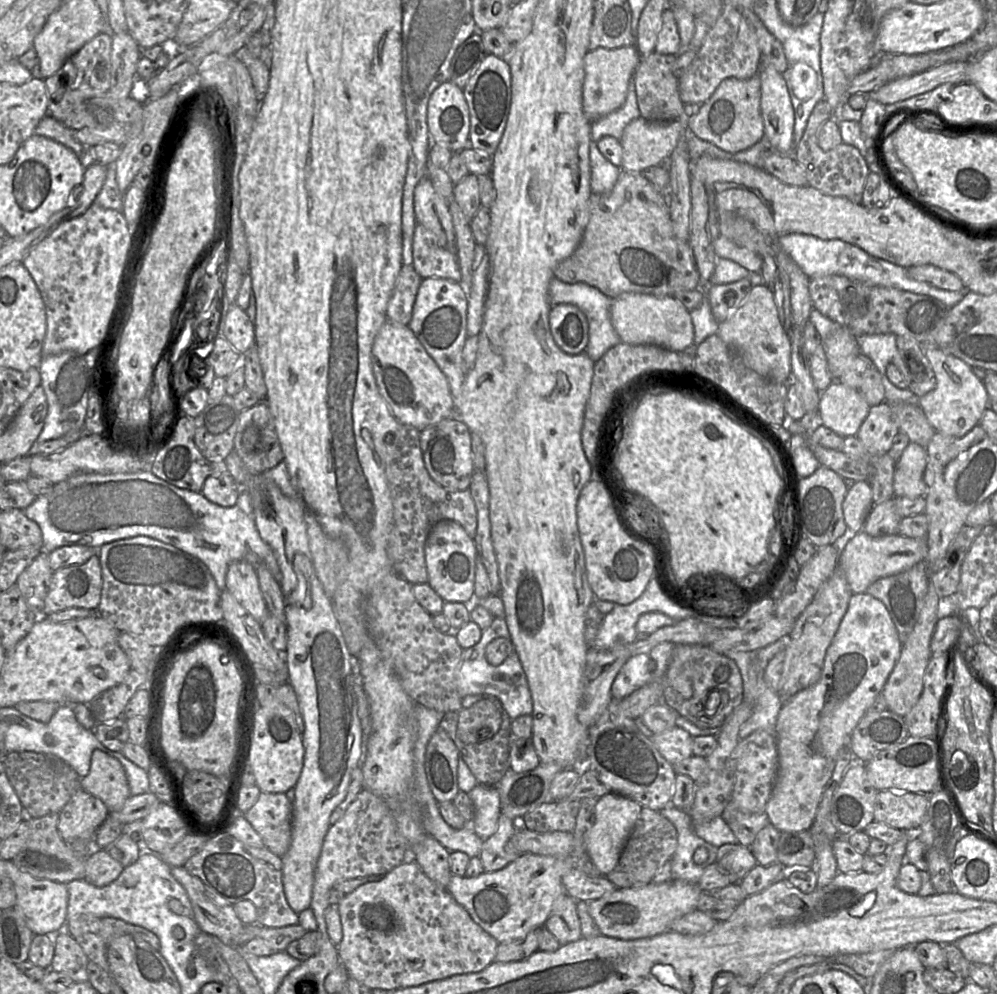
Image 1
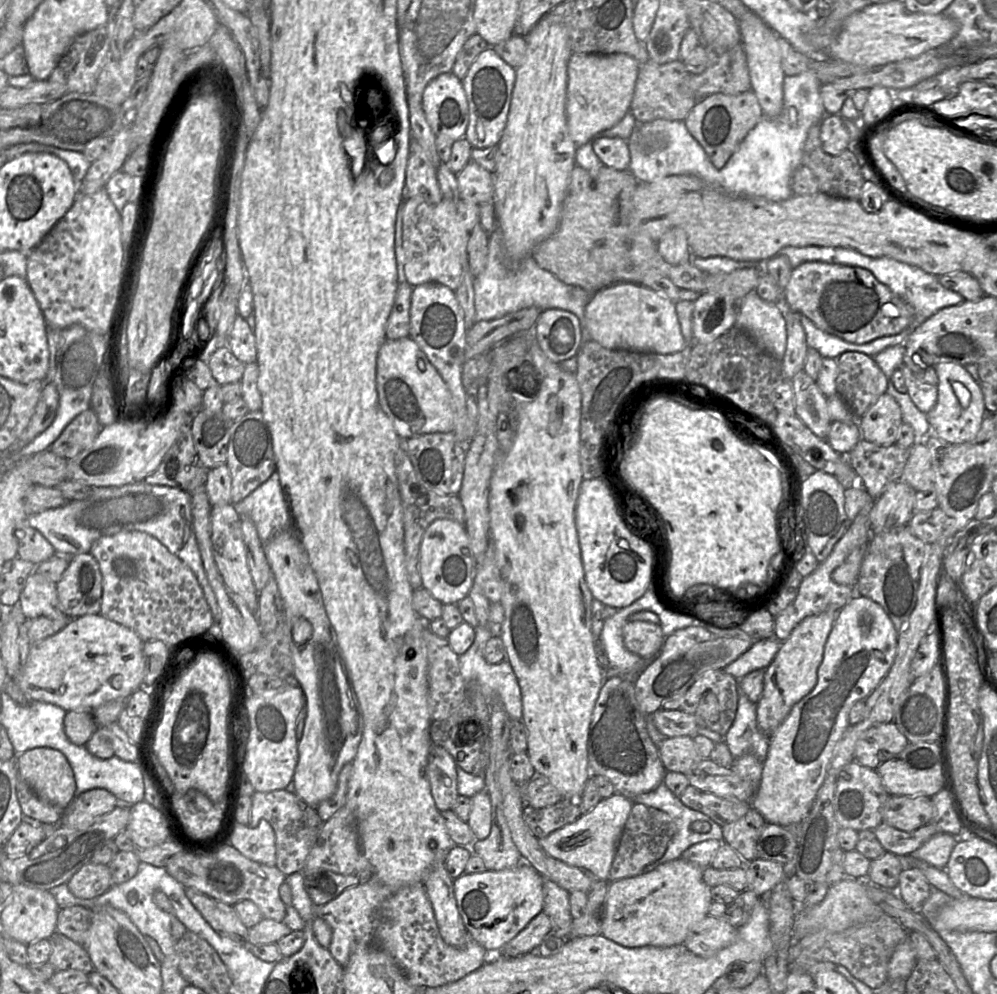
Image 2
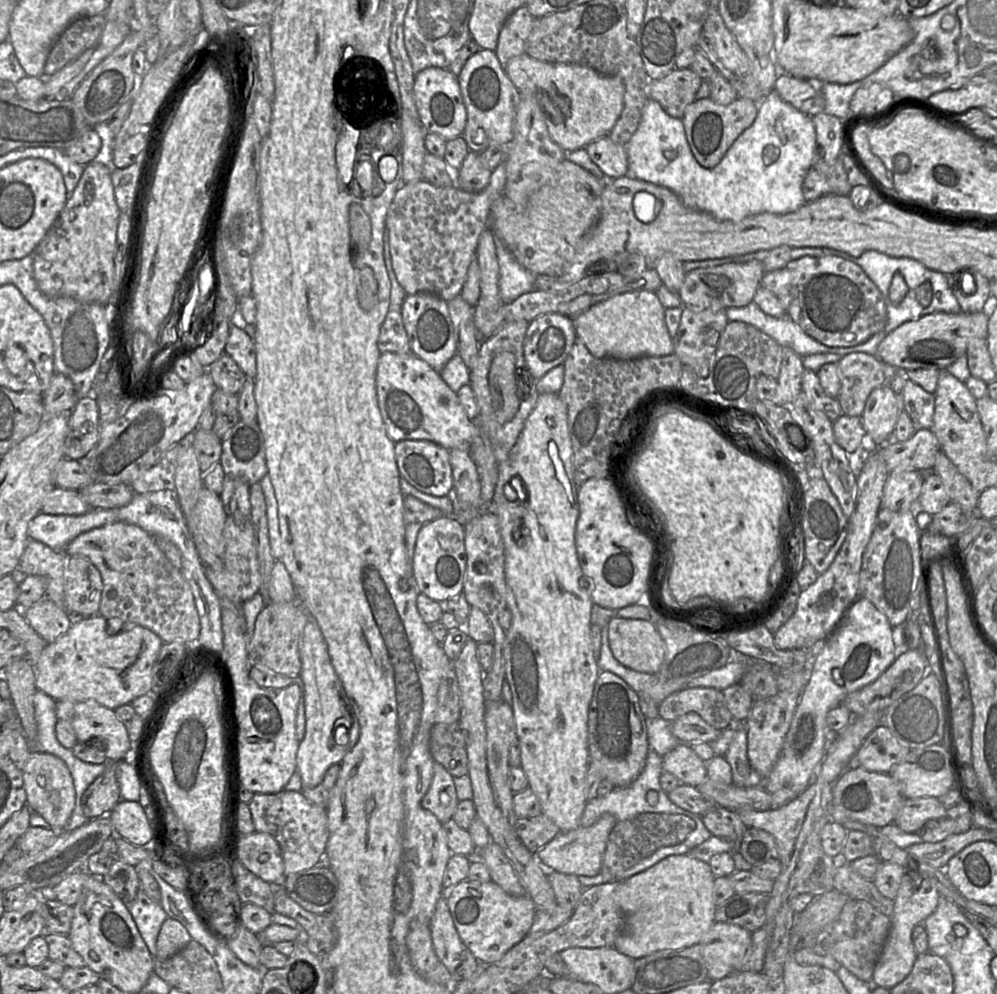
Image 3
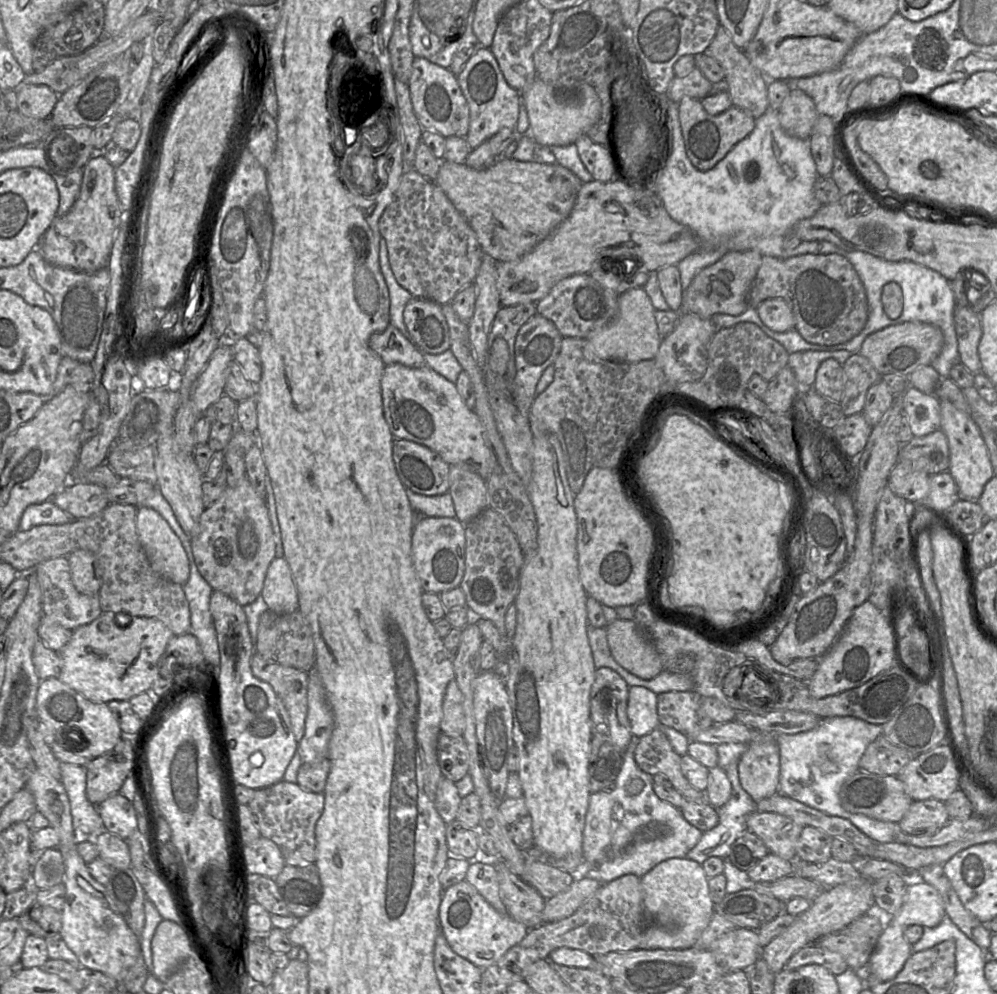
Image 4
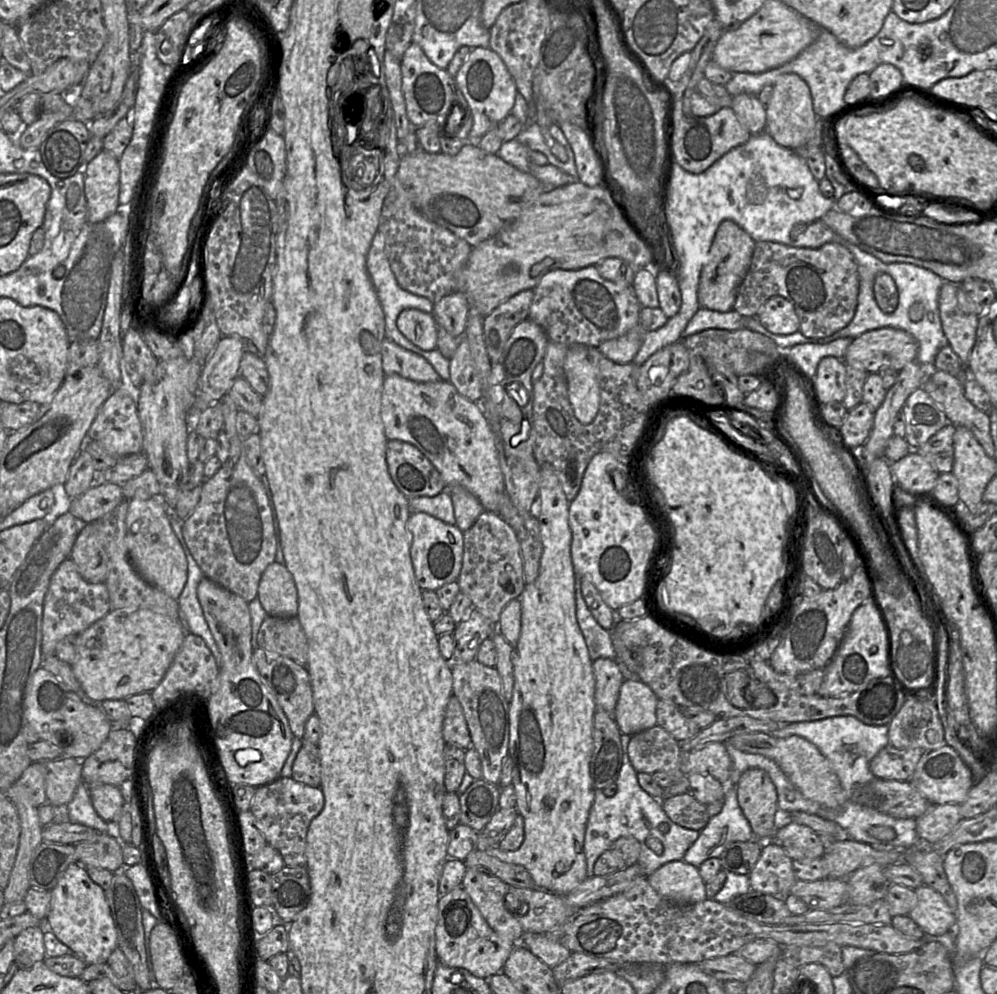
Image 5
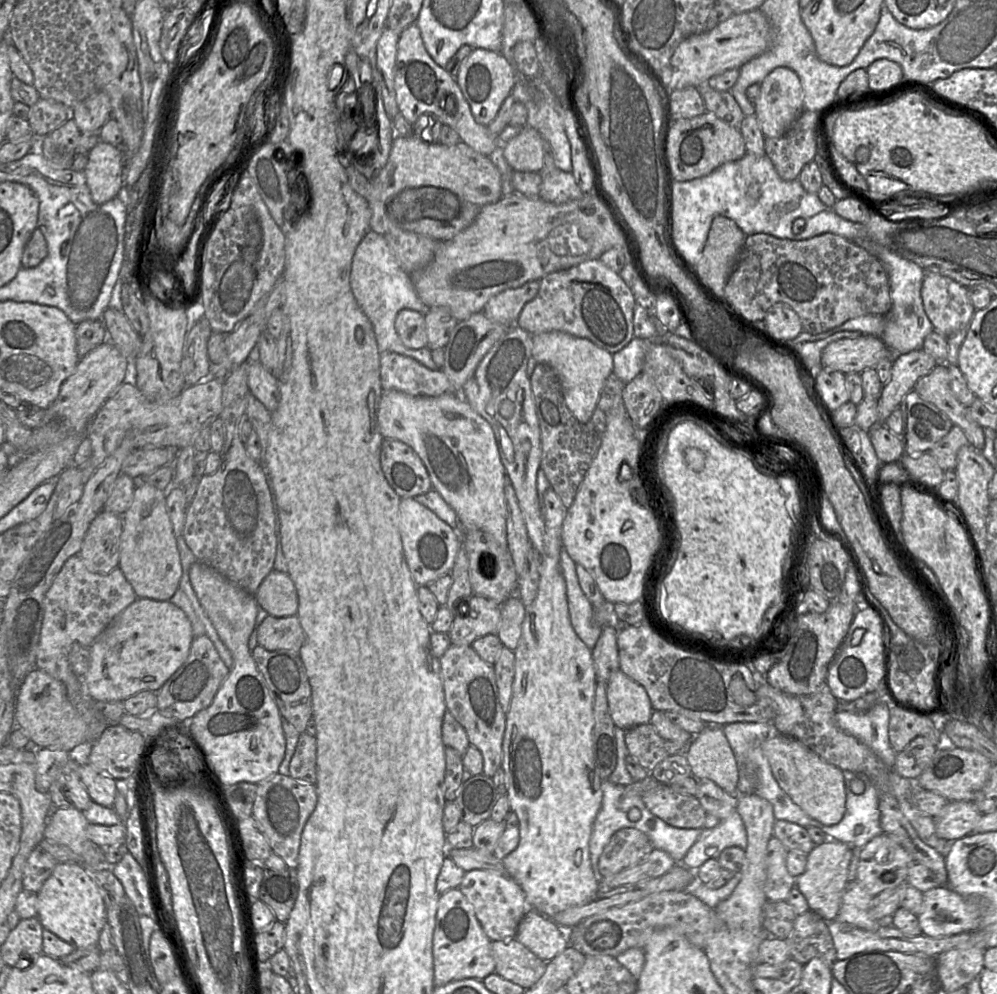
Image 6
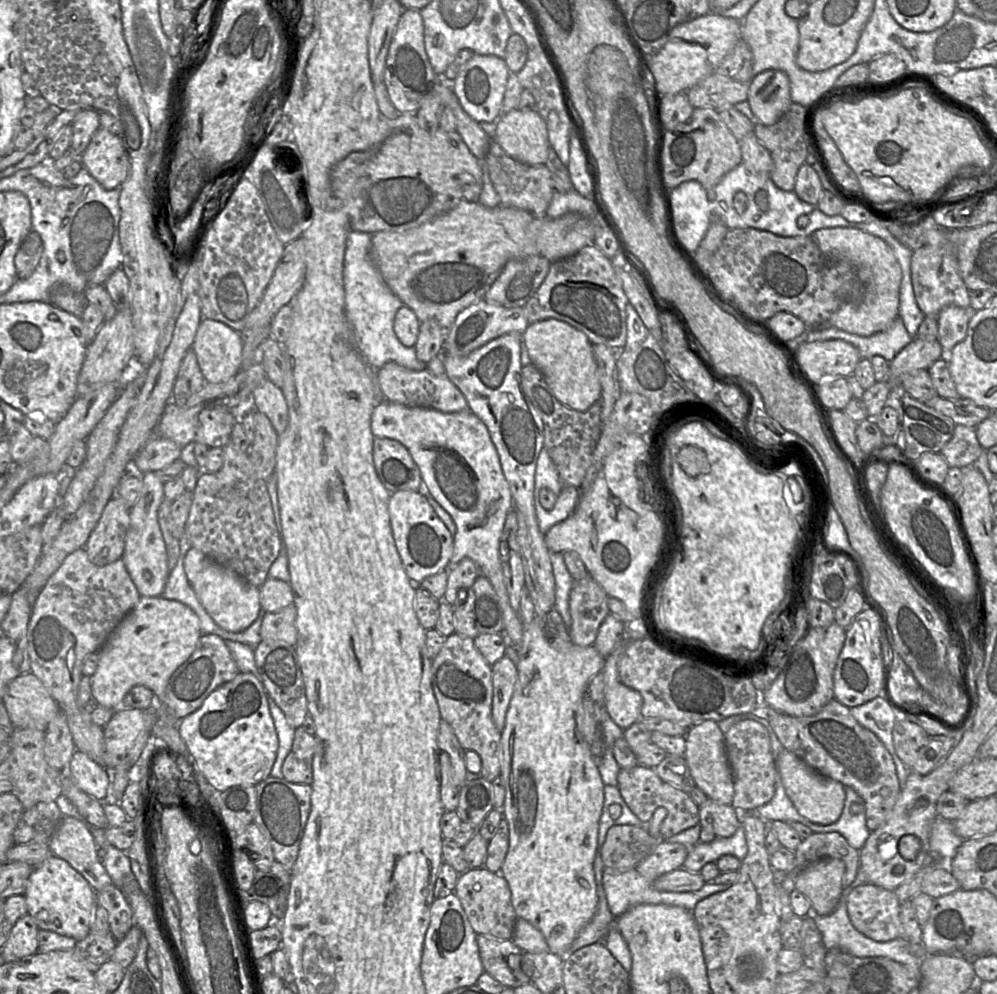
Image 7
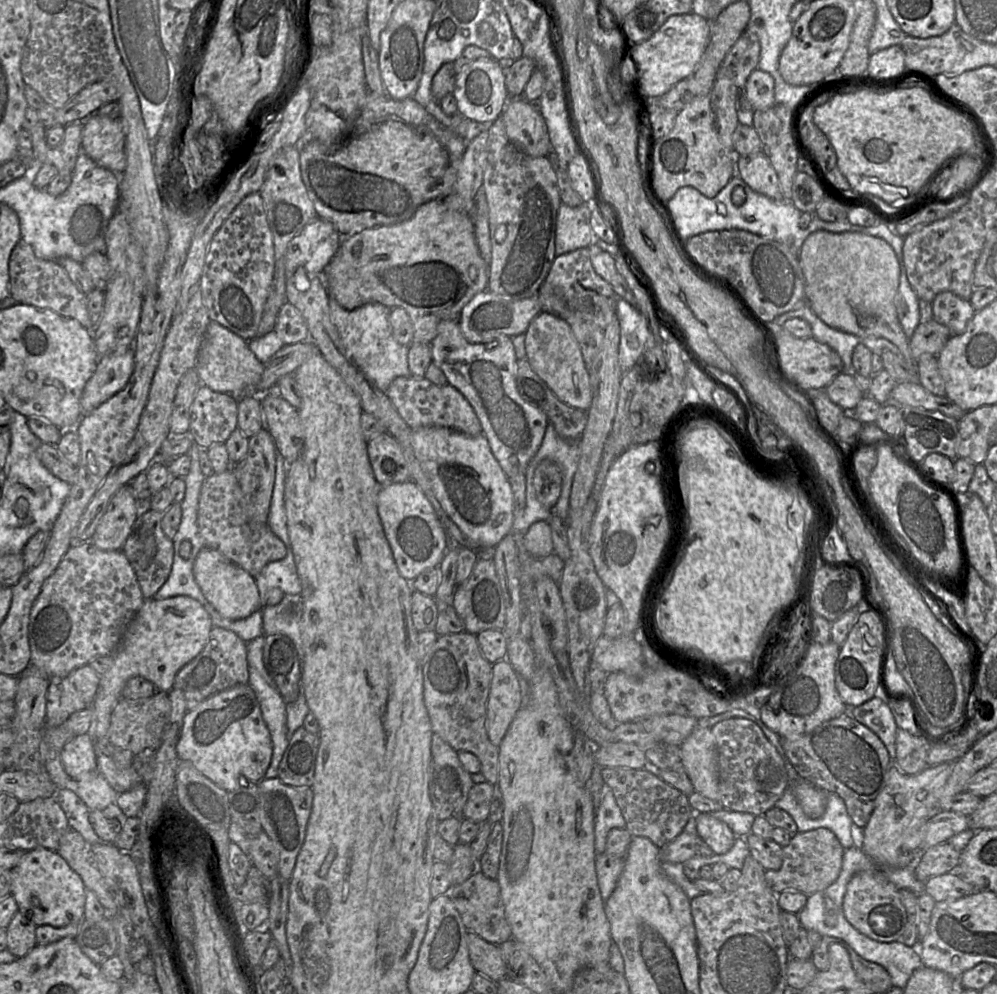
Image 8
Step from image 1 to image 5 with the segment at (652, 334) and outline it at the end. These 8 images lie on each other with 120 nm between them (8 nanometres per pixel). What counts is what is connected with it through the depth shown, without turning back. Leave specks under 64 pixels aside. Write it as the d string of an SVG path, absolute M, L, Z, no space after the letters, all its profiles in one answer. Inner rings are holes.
M638 318L638 324L625 335L607 340L601 343L597 349L615 363L631 363L642 345L646 333L648 332L640 326Z

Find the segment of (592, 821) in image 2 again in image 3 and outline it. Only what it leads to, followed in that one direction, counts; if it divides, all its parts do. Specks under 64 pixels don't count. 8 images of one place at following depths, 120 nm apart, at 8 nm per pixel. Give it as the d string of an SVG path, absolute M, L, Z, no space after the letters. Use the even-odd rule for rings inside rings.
M603 814L593 825L560 833L536 853L541 865L548 871L557 871L575 876L596 876L601 872L602 858L609 835L617 823L610 814Z

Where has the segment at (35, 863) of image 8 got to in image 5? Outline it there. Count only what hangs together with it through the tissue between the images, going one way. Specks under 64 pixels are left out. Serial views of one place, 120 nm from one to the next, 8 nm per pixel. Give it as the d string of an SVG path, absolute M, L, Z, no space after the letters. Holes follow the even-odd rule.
M72 863L50 892L50 911L44 921L46 930L51 930L86 965L105 963L117 947L117 933L104 890L90 879L84 866Z

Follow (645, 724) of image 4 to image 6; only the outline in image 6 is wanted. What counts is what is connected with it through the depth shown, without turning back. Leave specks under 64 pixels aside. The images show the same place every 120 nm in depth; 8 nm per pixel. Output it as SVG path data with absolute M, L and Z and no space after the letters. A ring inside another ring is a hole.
M620 669L607 682L607 700L614 725L625 731L649 723L653 708L645 688Z

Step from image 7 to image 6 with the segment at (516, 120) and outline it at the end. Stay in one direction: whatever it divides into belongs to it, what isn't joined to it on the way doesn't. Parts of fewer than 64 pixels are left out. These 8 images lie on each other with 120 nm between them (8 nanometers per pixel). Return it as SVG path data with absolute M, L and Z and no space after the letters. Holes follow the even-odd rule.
M525 125L519 133L503 144L503 156L508 165L516 171L541 172L544 167L543 137L534 128Z

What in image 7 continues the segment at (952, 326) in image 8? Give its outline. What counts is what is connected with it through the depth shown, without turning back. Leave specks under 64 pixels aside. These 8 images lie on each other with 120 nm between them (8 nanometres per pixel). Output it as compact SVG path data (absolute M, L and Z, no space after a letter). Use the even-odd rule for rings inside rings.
M947 306L937 315L938 341L944 354L949 354L954 346L964 340L972 313L971 308Z

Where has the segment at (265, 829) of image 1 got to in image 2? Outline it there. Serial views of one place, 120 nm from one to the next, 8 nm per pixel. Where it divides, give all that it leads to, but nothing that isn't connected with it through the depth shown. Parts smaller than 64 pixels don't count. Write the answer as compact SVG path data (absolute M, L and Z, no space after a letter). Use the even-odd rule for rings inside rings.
M286 789L270 792L255 791L252 795L249 827L257 827L261 820L268 821L275 832L277 868L287 877L302 872L324 823L316 808L307 805L296 794Z

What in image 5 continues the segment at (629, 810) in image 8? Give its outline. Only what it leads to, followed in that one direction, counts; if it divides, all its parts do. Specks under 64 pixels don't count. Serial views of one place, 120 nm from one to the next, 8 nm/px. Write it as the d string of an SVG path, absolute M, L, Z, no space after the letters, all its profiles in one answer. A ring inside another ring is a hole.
M690 792L667 796L660 801L668 817L684 828L701 831L710 820L707 805L700 803Z

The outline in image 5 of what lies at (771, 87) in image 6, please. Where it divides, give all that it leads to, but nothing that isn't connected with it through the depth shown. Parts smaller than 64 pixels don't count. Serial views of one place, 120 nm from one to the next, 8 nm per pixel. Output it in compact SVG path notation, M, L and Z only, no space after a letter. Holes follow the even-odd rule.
M794 73L780 75L773 85L773 93L765 109L765 131L781 147L800 149L813 137L818 117L813 110L810 89L799 75Z

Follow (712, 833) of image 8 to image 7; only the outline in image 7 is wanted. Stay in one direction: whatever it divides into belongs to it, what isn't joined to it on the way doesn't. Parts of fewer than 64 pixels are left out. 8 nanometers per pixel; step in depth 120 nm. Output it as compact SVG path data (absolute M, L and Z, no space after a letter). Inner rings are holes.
M708 798L700 806L699 824L702 828L713 831L716 837L727 838L740 826L740 815L731 804L719 804Z

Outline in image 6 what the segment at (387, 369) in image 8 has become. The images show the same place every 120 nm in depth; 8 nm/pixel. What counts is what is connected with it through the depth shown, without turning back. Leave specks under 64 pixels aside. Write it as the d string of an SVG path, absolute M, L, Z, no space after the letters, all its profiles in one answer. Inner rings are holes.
M370 230L362 238L352 258L350 285L359 307L373 325L380 353L395 352L411 357L431 370L440 369L433 361L429 348L407 348L395 329L395 319L400 310L411 309L426 314L429 307L419 298L410 275L399 266L384 235Z

